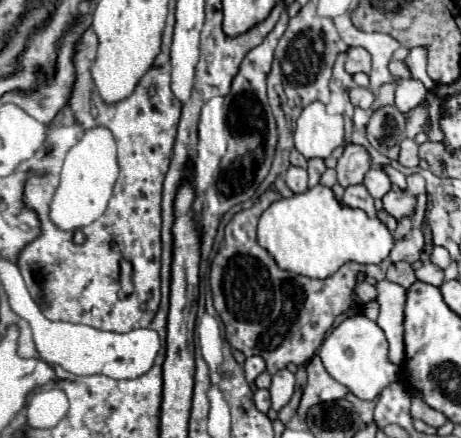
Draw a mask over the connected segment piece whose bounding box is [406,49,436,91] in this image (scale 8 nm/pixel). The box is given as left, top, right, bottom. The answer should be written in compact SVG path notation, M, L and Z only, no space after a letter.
M412 49L410 55L406 57L406 63L412 71L412 75L422 81L426 87L430 87L430 91L436 87L436 83L426 75L426 51L424 49Z

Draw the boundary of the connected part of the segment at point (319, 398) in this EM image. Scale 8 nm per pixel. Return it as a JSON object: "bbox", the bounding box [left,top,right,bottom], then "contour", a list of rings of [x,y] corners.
{"bbox":[298,355,348,419],"contour":[[[314,355],[310,359],[306,371],[308,371],[308,383],[302,391],[302,401],[300,401],[300,409],[298,409],[300,419],[304,419],[306,411],[312,405],[326,403],[326,401],[336,401],[336,399],[346,397],[346,393],[348,393],[348,389],[342,383],[338,383],[336,379],[332,379],[328,375],[328,371],[324,369],[318,355]]]}

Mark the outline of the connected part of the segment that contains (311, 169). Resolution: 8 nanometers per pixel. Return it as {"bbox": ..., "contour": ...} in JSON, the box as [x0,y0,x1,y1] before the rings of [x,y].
{"bbox":[308,159,326,187],"contour":[[[310,159],[310,161],[308,161],[308,187],[318,185],[320,175],[322,175],[324,171],[326,171],[326,167],[324,167],[324,161],[322,161],[322,159]]]}

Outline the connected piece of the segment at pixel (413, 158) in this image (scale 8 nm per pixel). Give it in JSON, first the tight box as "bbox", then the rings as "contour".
{"bbox":[398,139,418,167],"contour":[[[404,139],[400,145],[400,157],[398,163],[404,167],[416,167],[418,165],[418,143],[414,139]]]}

